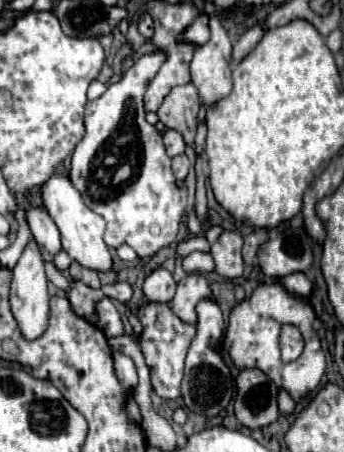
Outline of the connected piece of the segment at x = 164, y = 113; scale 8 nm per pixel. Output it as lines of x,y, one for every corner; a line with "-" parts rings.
187,83
187,85
171,89
163,105
159,107
157,115
167,129
179,131
185,143
193,147
195,131
197,131
197,109
199,109
197,89
193,83

